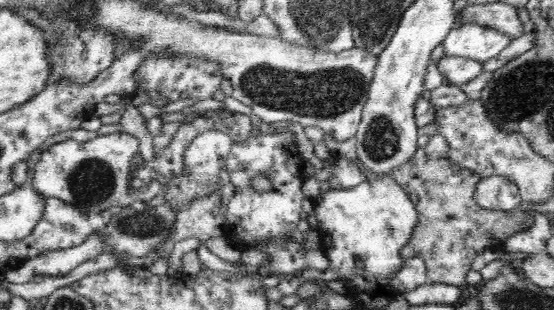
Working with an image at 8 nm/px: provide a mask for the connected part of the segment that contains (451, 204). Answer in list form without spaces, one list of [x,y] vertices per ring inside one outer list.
[[[419,146],[409,162],[390,175],[407,193],[418,212],[418,224],[411,241],[400,251],[403,261],[421,256],[426,265],[427,283],[466,285],[466,277],[473,259],[487,248],[501,248],[517,233],[528,231],[534,217],[521,208],[493,211],[480,207],[474,199],[476,186],[482,179],[477,173],[461,168],[449,156],[431,158]]]

